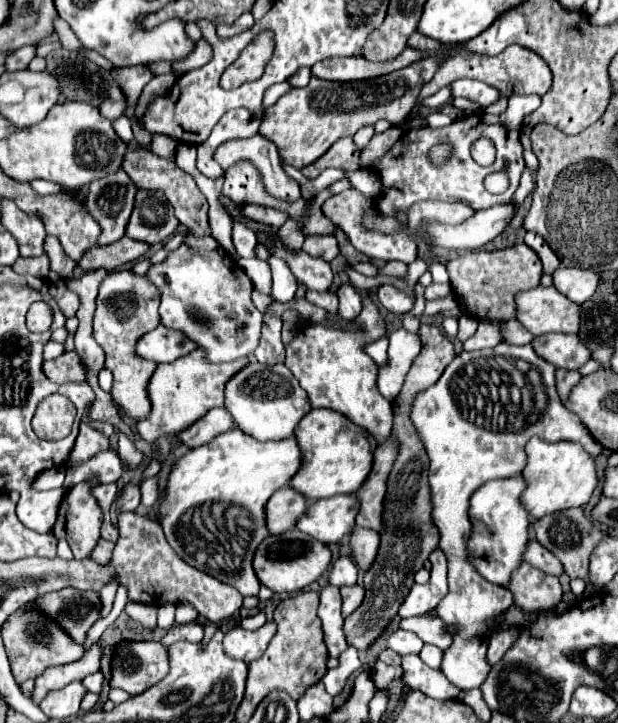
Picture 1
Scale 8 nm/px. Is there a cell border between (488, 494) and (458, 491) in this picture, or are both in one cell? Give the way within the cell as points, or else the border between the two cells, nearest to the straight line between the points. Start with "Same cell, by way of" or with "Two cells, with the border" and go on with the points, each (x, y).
Two cells, with the border (469, 558), (467, 543), (471, 532), (471, 524), (468, 518), (468, 508), (471, 493), (474, 493), (490, 480), (513, 478), (520, 475)

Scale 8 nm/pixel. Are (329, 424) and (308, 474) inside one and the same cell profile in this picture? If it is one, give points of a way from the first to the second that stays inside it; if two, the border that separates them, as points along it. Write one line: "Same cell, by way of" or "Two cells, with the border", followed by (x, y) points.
Same cell, by way of (322, 449)

